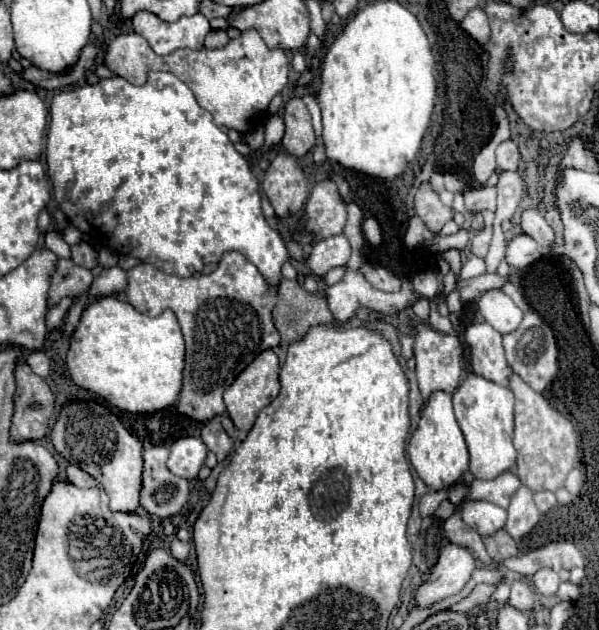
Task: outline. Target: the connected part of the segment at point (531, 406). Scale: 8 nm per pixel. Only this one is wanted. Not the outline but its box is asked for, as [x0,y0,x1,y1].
[511,375,577,491]

